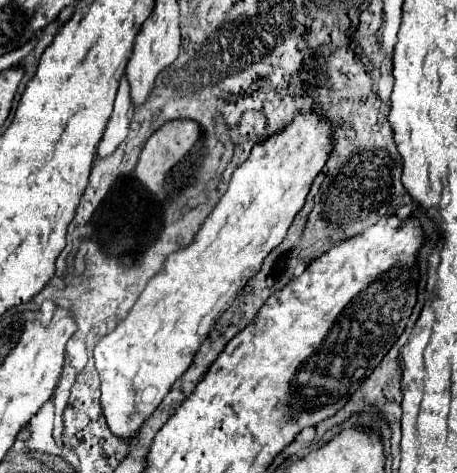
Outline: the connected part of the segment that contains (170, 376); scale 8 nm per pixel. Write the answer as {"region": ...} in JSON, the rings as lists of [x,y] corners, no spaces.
{"region":[[[299,113],[285,127],[285,131],[265,139],[263,143],[257,143],[247,161],[233,173],[227,193],[203,221],[193,243],[167,257],[163,271],[147,283],[129,315],[117,325],[113,333],[103,337],[95,345],[95,367],[99,371],[101,389],[100,403],[109,429],[117,437],[133,437],[139,431],[143,421],[163,401],[175,379],[179,379],[187,371],[195,351],[213,329],[217,317],[221,317],[229,309],[249,277],[253,277],[261,269],[267,253],[283,241],[293,217],[305,203],[315,175],[327,163],[329,149],[331,125],[321,121],[321,117],[317,115],[305,113]]]}

